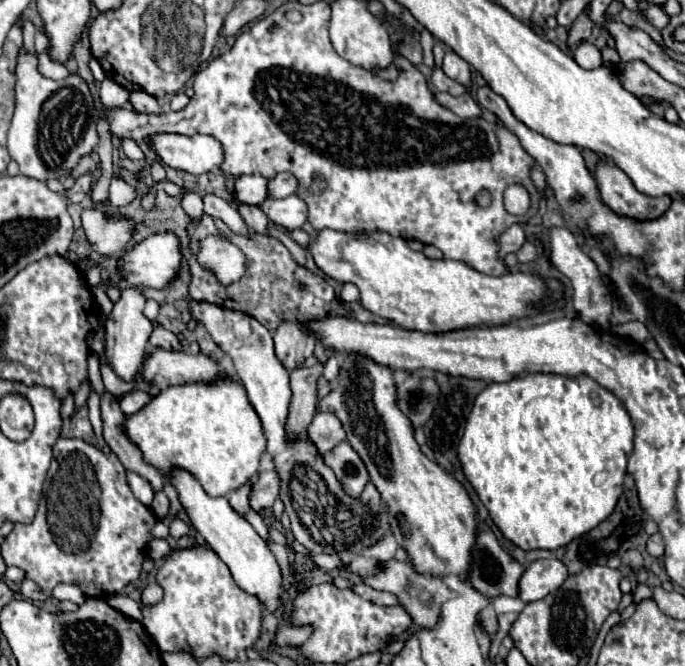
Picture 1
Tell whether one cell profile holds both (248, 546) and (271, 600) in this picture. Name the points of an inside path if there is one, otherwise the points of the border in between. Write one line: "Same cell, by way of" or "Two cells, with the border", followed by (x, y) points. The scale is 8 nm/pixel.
Same cell, by way of (264, 570)

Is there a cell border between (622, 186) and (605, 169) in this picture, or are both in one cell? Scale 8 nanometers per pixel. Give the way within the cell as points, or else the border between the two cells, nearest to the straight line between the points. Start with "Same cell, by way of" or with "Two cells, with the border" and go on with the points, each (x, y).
Same cell, by way of (622, 181)

